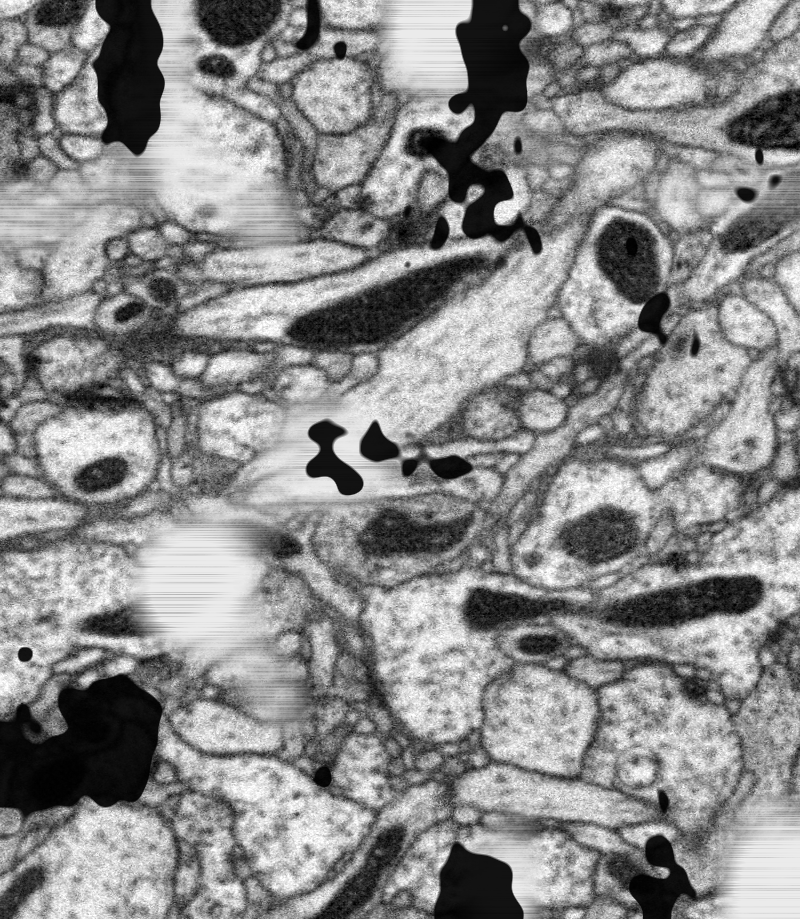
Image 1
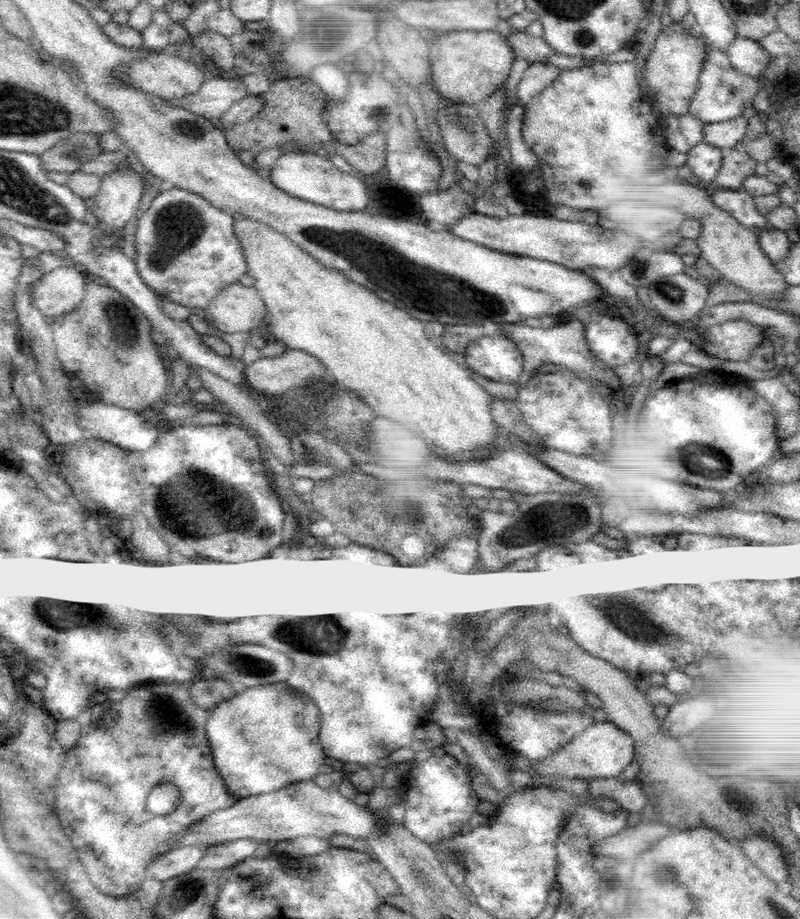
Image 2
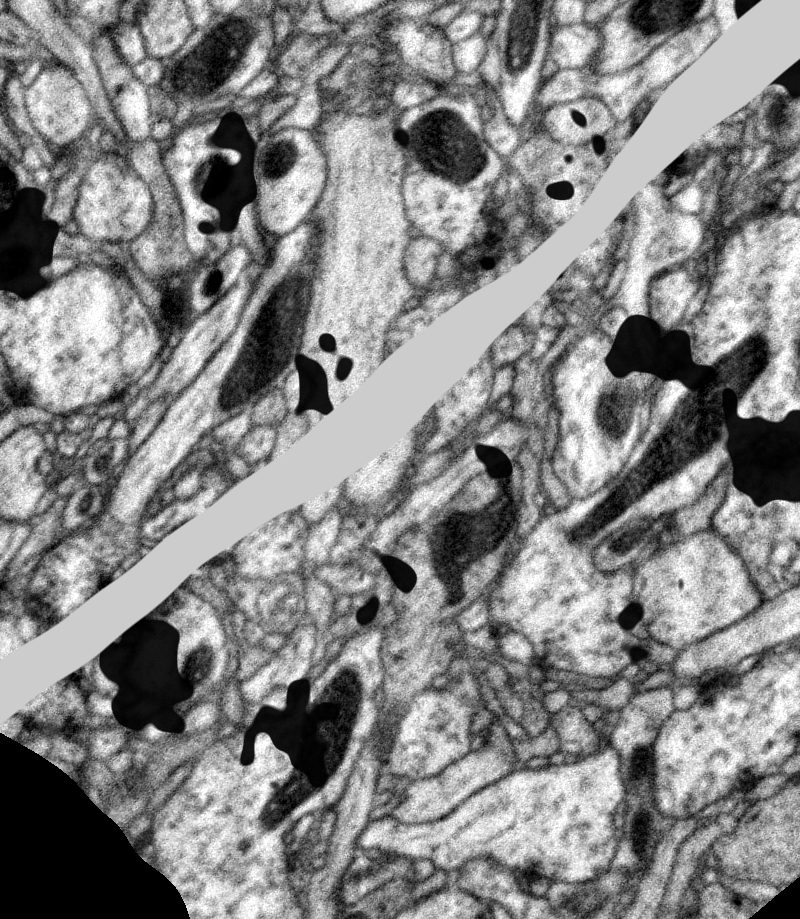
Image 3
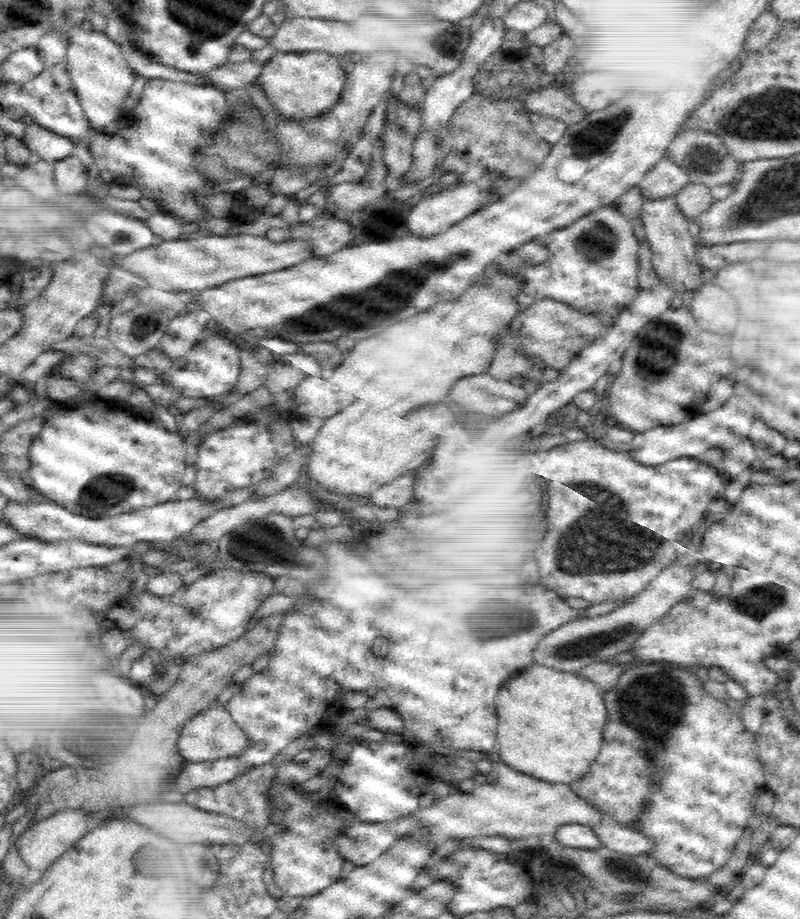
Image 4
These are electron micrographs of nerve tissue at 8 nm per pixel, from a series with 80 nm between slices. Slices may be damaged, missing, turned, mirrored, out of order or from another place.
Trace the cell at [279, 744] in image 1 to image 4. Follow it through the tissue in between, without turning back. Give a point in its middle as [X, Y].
[212, 734]

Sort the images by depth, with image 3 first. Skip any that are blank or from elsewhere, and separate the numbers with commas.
3, 1, 2, 4

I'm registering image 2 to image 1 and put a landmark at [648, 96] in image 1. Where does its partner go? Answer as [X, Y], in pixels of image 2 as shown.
[151, 83]

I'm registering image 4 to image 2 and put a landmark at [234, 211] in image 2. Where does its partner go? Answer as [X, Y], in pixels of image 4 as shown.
[545, 227]

